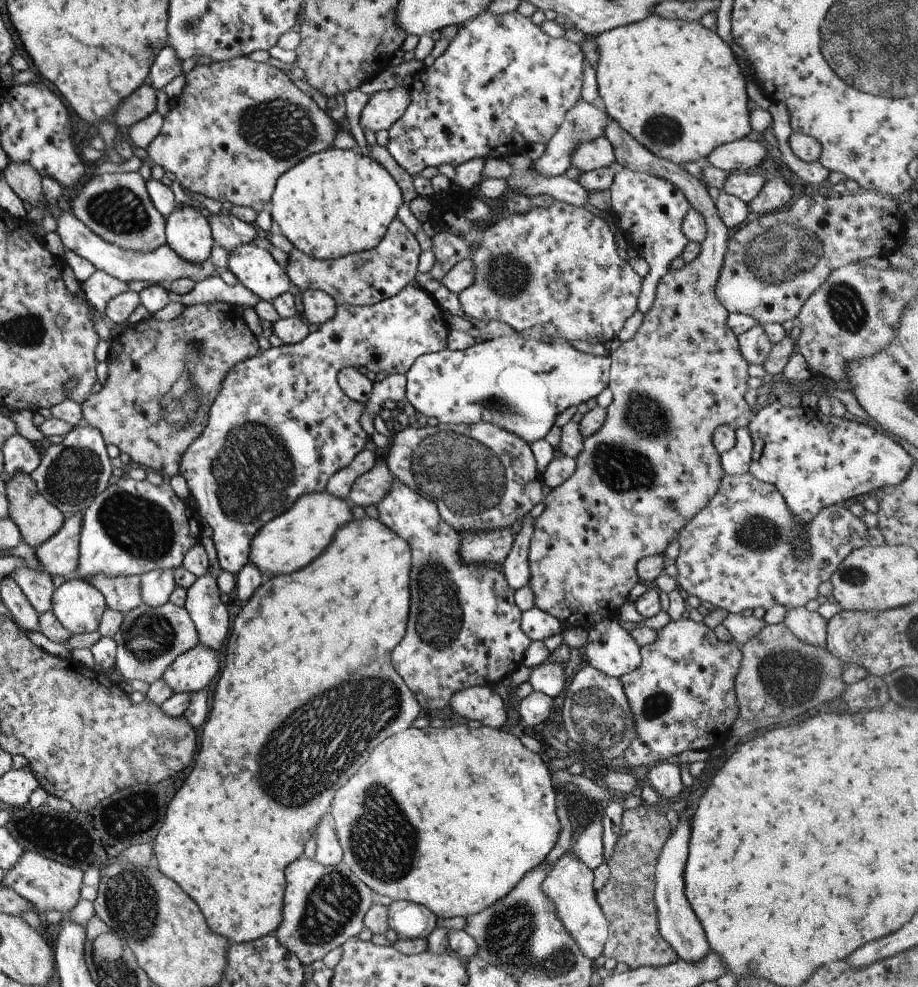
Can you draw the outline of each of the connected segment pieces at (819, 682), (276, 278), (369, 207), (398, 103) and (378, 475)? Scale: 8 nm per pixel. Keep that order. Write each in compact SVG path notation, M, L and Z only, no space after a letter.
M783 622L765 625L739 647L742 661L734 678L738 715L732 724L730 740L773 724L783 725L791 718L837 698L847 688L842 679L841 661L826 647L799 640Z
M241 245L229 250L228 270L248 291L260 300L272 301L289 291L288 276L271 252L255 245Z
M329 146L329 148L324 151L319 151L318 153L313 153L309 155L306 159L298 162L295 166L286 170L279 178L276 180L272 195L270 196L270 215L274 225L274 229L280 234L283 234L285 238L292 244L292 246L316 259L336 259L339 257L344 257L345 255L350 255L351 253L358 253L361 251L366 251L375 248L383 235L385 234L387 225L396 217L395 212L397 208L401 206L403 202L402 194L397 183L391 178L391 175L383 168L376 160L373 160L369 155L363 156L357 149L338 149L334 146Z
M404 87L376 91L361 109L360 126L374 133L388 129L405 112L410 94Z
M375 464L365 474L359 475L348 492L347 500L352 505L361 507L374 506L391 490L393 476L386 464Z

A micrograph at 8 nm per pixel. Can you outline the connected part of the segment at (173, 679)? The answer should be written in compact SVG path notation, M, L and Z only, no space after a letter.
M199 644L180 654L161 675L172 693L192 693L205 689L217 672L216 653Z

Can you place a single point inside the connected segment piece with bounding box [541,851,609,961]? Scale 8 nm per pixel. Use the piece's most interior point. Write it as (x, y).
(568, 883)

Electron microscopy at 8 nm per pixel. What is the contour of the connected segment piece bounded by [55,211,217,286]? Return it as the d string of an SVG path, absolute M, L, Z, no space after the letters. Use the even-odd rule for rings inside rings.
M62 211L55 217L55 220L57 224L56 231L65 249L75 251L79 256L91 262L96 270L103 271L121 282L128 283L130 280L141 280L141 282L157 283L158 285L161 283L165 286L177 279L191 279L196 283L217 274L215 267L212 266L208 258L200 263L190 263L176 255L166 244L158 246L148 253L126 251L117 245L105 242L102 238L93 234L71 212Z

